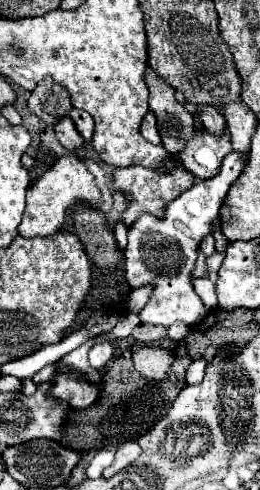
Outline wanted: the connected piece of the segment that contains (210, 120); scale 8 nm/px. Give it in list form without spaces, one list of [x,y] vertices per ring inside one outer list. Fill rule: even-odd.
[[[198,106],[198,112],[200,112],[200,120],[206,130],[214,132],[216,136],[224,136],[228,132],[224,114],[220,110],[216,110],[214,106]]]

